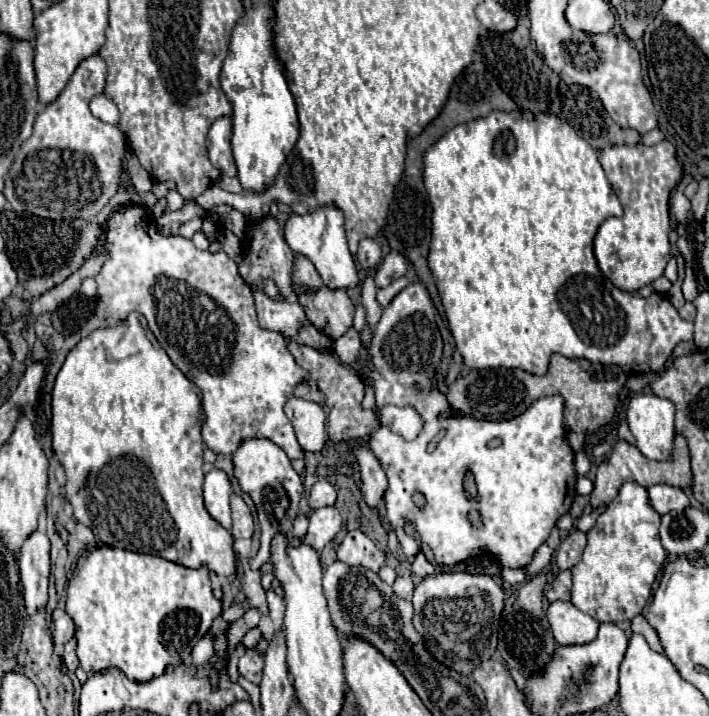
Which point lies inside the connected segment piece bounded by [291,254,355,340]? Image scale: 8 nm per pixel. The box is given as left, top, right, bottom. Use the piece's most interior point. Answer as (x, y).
(330, 310)

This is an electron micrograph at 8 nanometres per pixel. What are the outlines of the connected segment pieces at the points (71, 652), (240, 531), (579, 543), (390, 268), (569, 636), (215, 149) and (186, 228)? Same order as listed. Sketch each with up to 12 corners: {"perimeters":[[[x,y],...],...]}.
{"perimeters":[[[75,640],[65,644],[63,662],[69,672],[75,672],[79,658],[75,654]],[[231,496],[233,536],[251,538],[253,516],[241,496]],[[579,530],[561,542],[555,552],[559,570],[569,570],[581,560],[585,534]],[[389,252],[375,270],[375,286],[385,288],[407,272],[407,260]],[[551,602],[557,644],[595,640],[599,622],[573,602]],[[231,118],[213,122],[207,156],[227,176],[237,176],[231,154]],[[201,218],[181,224],[179,236],[191,238],[201,228]]]}

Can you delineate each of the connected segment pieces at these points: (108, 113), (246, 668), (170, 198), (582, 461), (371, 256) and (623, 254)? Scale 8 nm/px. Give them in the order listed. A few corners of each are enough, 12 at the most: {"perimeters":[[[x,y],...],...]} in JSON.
{"perimeters":[[[96,95],[89,104],[99,120],[119,126],[119,110]],[[255,648],[239,660],[239,672],[259,684],[263,656]],[[169,190],[167,210],[181,210],[185,198],[177,190]],[[585,452],[575,454],[577,476],[585,476],[591,468]],[[375,238],[359,242],[357,260],[363,270],[373,270],[381,260]],[[669,140],[607,146],[599,160],[625,214],[593,240],[603,276],[635,292],[671,258]]]}

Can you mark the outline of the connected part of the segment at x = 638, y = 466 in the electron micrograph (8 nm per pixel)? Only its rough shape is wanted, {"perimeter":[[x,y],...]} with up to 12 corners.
{"perimeter":[[675,436],[673,460],[647,460],[619,440],[599,466],[591,506],[609,504],[625,480],[691,486],[689,448]]}

